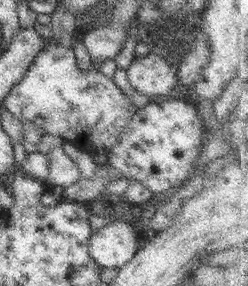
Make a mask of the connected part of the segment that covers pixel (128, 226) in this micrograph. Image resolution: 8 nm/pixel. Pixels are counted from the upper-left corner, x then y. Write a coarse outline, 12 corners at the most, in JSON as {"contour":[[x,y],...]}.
{"contour":[[111,217],[93,230],[88,254],[100,269],[120,269],[142,230]]}

